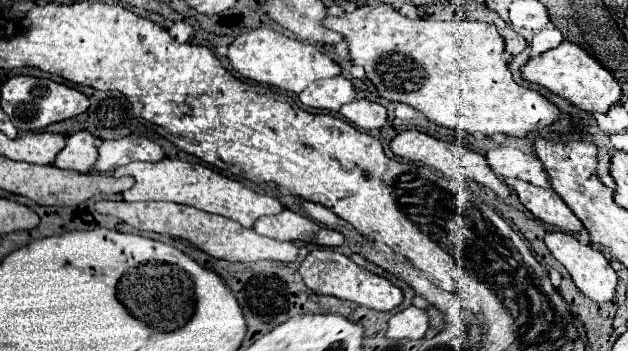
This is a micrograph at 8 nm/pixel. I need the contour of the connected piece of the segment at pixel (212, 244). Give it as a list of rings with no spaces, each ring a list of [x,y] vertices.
[[[98,201],[96,205],[98,213],[114,215],[122,219],[124,223],[140,229],[140,231],[154,231],[168,237],[180,237],[190,243],[194,243],[198,249],[206,251],[208,255],[216,259],[226,261],[260,261],[260,259],[274,259],[290,263],[298,257],[298,247],[292,241],[276,241],[270,237],[262,237],[254,233],[254,229],[246,229],[236,221],[230,221],[228,217],[212,215],[206,211],[200,211],[196,207],[180,205],[180,203],[168,203],[168,201],[144,201],[144,203],[126,203],[126,201]]]

